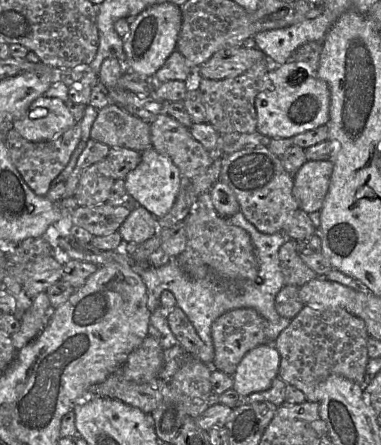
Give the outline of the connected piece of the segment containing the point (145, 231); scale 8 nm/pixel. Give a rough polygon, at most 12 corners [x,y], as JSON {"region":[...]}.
{"region":[[138,205],[118,232],[142,243],[159,232],[158,218]]}

